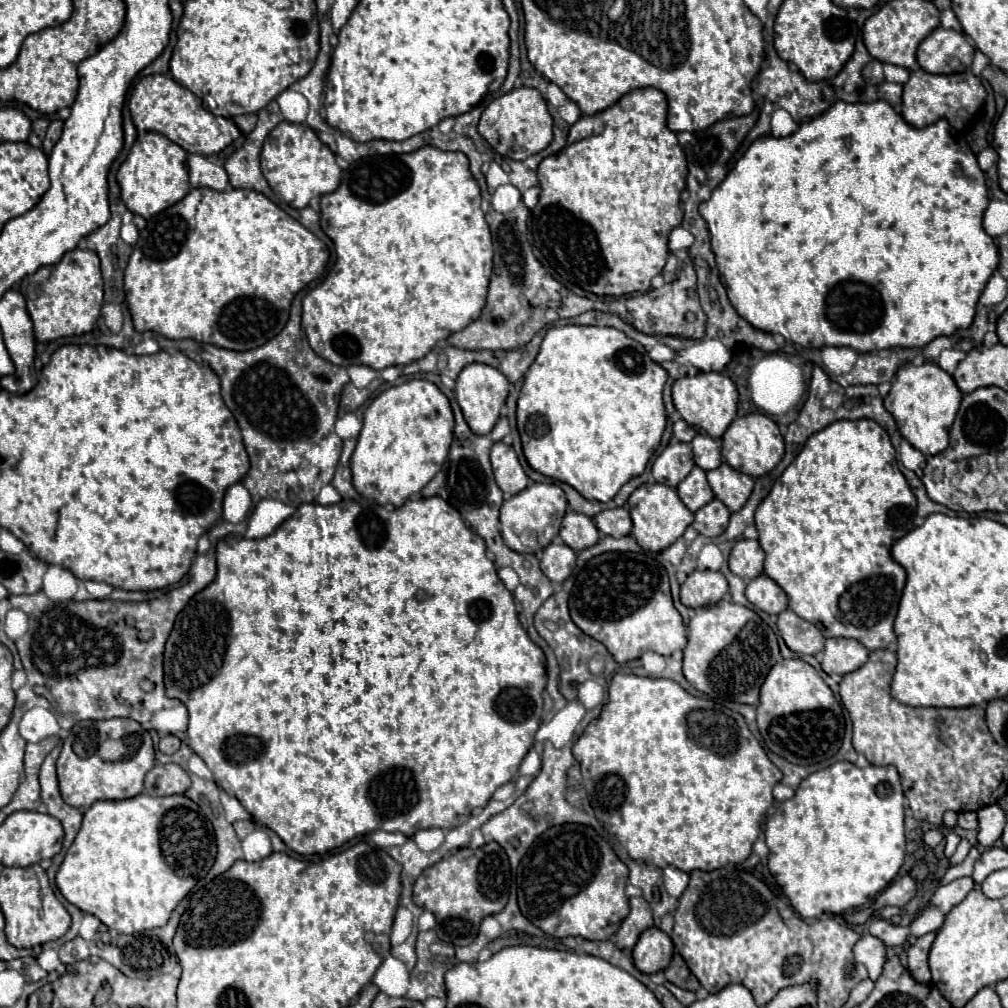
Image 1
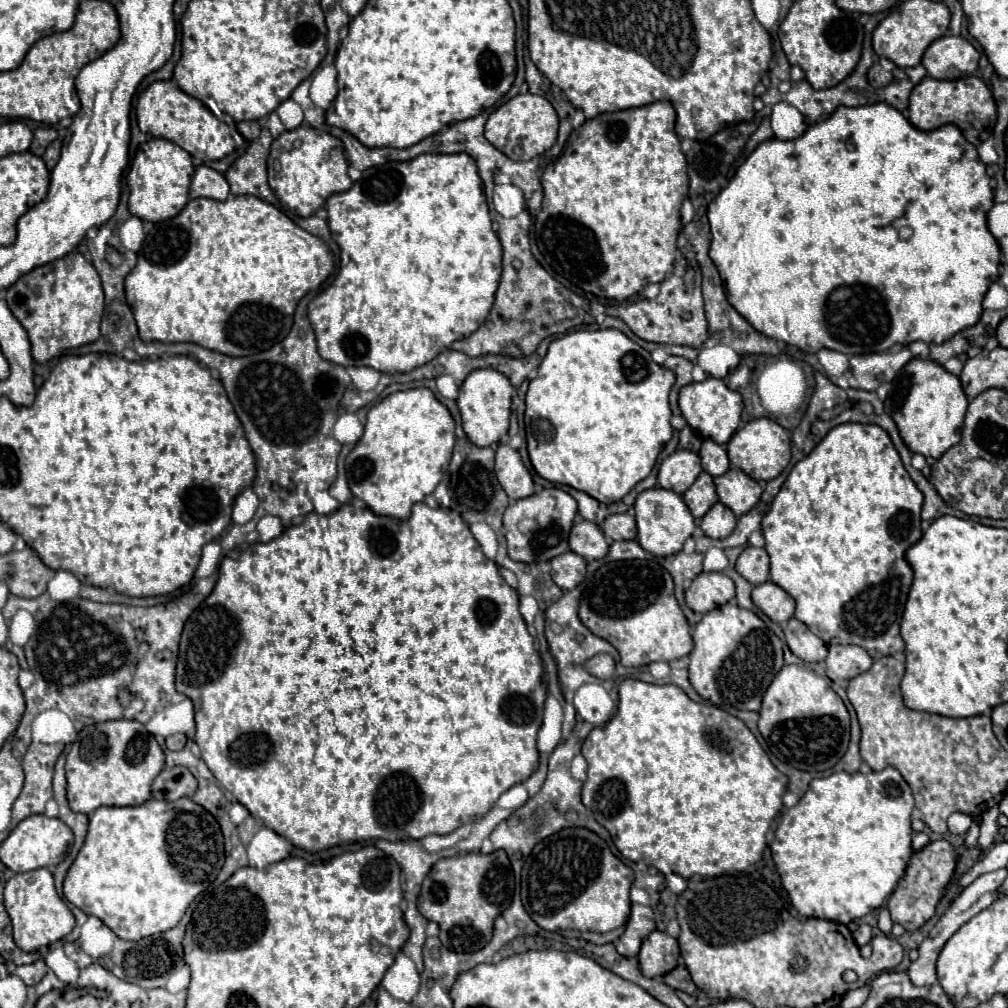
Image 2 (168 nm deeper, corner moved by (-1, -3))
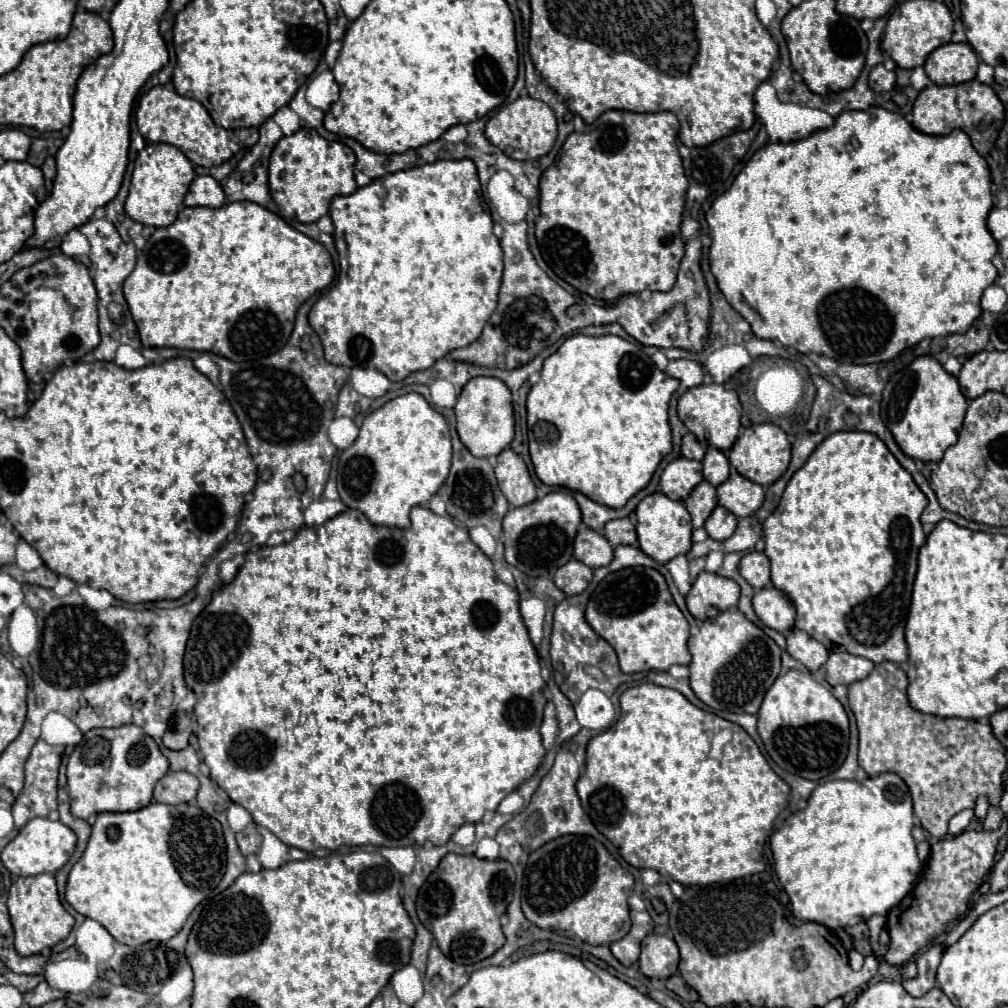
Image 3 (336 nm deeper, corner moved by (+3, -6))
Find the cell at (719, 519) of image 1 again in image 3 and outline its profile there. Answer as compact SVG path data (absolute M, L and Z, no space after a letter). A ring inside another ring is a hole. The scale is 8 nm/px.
M716 506L712 510L712 514L708 516L704 528L706 528L710 538L714 538L714 540L726 540L726 538L730 538L734 534L736 522L738 520L736 520L736 516L732 512L728 512L722 506Z

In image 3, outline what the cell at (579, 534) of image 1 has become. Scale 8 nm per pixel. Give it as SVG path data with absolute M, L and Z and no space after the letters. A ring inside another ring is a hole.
M580 528L574 540L574 556L590 568L600 568L612 562L612 546L600 532Z

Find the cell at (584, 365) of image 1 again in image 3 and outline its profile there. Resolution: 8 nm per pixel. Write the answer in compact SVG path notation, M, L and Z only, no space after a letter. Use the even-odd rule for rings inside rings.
M578 334L566 338L560 348L544 360L540 374L540 382L530 388L526 400L528 444L536 476L546 486L564 486L582 492L598 504L622 508L650 482L660 460L672 450L668 402L680 382L658 370L642 348L612 334Z

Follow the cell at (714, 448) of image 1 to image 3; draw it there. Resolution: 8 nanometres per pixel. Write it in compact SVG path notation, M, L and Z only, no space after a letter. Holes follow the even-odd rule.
M708 448L708 452L704 454L704 460L702 460L702 474L704 474L704 480L708 480L712 486L718 486L722 484L728 474L730 474L730 464L728 464L728 458L724 452L720 452L718 448Z

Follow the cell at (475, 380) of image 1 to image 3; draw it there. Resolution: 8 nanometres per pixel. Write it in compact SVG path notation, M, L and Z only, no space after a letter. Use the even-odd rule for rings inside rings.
M476 376L472 378L460 392L458 402L454 406L456 412L456 430L462 444L476 456L486 458L492 454L500 454L510 446L514 438L514 410L512 410L512 394L502 380Z

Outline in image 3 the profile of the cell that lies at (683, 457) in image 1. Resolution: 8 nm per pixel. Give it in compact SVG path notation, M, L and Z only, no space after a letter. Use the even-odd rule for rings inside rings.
M684 456L672 460L660 474L660 490L672 500L684 500L702 482L702 464Z

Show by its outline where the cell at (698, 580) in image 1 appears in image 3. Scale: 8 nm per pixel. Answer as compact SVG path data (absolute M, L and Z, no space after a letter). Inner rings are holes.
M700 572L686 596L686 606L696 620L706 620L736 606L738 598L740 586L734 580L710 572Z

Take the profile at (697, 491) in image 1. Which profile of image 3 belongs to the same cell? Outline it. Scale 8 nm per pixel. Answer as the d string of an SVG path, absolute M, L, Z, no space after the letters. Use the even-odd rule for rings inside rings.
M702 480L684 500L684 506L692 516L692 526L700 528L704 520L710 516L710 512L716 508L716 488Z

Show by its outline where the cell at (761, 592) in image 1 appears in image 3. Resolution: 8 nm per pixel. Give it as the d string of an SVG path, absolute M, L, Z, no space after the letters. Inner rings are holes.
M766 586L766 588L758 590L752 598L752 604L754 604L754 612L758 614L762 624L766 624L768 628L786 632L794 626L796 608L788 600L788 596L784 592L780 592L778 588Z

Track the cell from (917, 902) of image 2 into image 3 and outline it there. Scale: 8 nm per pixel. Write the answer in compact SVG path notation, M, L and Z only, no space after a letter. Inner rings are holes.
M1004 830L996 832L962 832L954 838L944 838L932 846L930 858L922 870L920 880L914 890L888 914L890 948L886 952L886 962L904 964L920 948L924 948L934 936L942 934L946 924L958 914L968 910L968 900L976 890L978 882L990 872L994 864L994 852Z

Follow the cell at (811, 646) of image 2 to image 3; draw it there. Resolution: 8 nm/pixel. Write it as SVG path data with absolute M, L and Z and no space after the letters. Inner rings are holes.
M792 628L786 632L786 642L788 642L788 648L786 648L788 654L798 662L802 662L808 670L818 670L828 660L828 650L798 628Z

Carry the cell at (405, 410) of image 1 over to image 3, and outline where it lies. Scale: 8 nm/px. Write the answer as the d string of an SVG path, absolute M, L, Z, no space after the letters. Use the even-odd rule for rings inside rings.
M410 392L404 396L398 396L372 414L364 418L364 424L360 428L360 434L356 442L346 448L340 454L338 460L338 492L340 500L348 508L356 508L368 516L372 524L378 526L396 526L396 528L408 528L410 526L410 510L418 504L428 502L442 482L448 476L452 460L452 444L450 444L450 430L440 412L436 412L424 396Z

